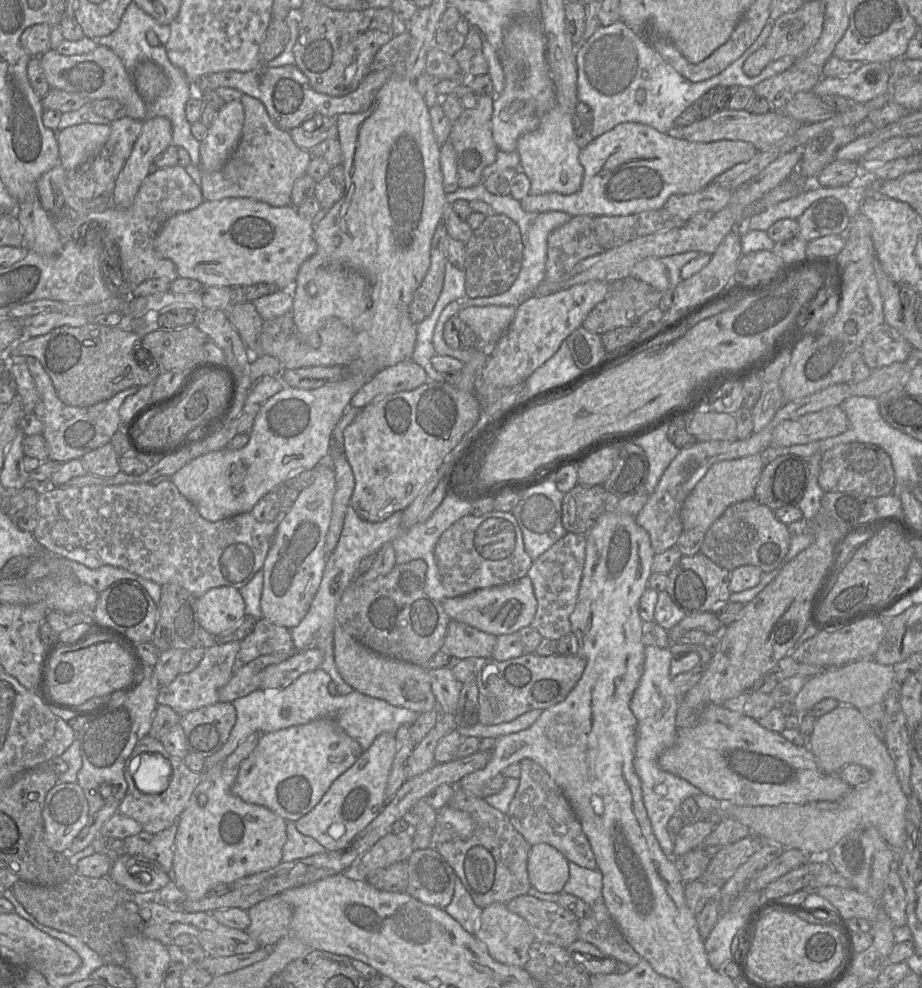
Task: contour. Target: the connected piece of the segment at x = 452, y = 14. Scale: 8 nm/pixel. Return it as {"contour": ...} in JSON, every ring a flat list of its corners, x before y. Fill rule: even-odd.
{"contour":[[453,6,442,15,434,38,434,45,443,52,454,55,465,47,465,38,472,26]]}

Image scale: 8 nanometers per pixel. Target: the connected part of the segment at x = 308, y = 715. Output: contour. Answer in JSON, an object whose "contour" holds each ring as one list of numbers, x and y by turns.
{"contour":[[316,669,311,672,300,675,290,686,283,690,278,689,259,689,251,692,247,696,235,699,232,702,237,714,236,723,230,733,226,743,215,754,204,758,204,771,210,770,218,763,224,761,235,749,252,733,262,732,270,733,292,726,307,724,320,718,331,718,337,725,351,738,355,739,362,747,367,750,375,738,382,733,396,734,398,728,404,724,413,724,418,713,405,707,394,706,387,701,354,690,348,695,333,696,328,691,328,684,332,681,329,674,322,669]]}

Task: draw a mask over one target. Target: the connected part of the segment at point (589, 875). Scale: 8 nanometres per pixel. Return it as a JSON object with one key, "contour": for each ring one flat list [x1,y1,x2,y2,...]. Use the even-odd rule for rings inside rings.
{"contour":[[569,862,569,878,563,893,574,895,593,906,602,899,603,876,597,869,588,869]]}

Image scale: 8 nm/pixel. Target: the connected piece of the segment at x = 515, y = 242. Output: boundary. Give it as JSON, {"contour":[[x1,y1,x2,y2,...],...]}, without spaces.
{"contour":[[504,214,487,216,482,224,473,230,466,246,465,292,469,298,489,297,507,291,516,280,523,259,524,244,517,224]]}

